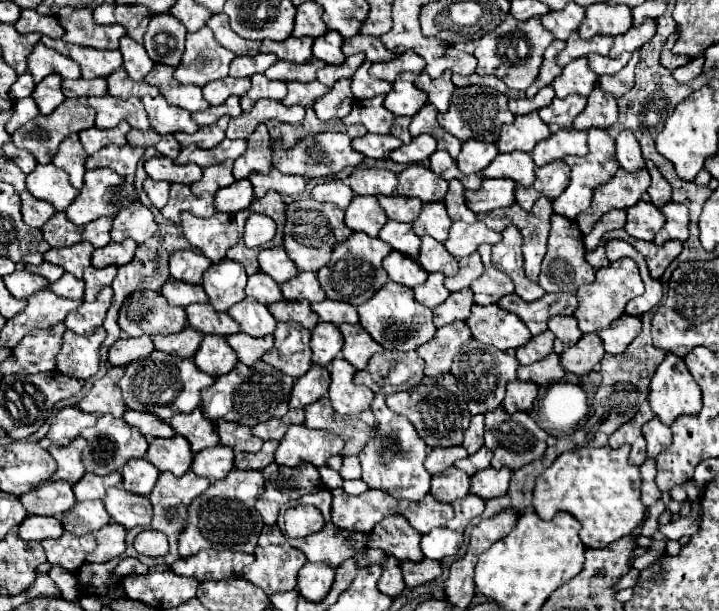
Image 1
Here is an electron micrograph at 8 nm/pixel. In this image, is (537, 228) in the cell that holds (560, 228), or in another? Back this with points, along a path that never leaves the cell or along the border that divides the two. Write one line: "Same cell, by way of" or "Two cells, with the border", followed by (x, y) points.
Two cells, with the border (538, 280), (540, 268), (546, 255), (550, 220), (554, 214)

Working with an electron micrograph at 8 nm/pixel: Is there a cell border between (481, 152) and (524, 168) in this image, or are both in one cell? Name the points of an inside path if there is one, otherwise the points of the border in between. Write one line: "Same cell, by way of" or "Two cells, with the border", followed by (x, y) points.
Two cells, with the border (480, 174), (481, 171), (485, 170), (485, 167), (489, 166), (489, 163), (493, 162), (493, 159), (497, 158), (497, 155), (499, 155), (500, 152)

